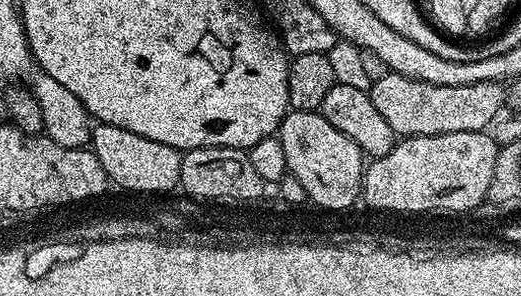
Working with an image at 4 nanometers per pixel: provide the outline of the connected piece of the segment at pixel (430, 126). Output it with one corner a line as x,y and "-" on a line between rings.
390,71
387,77
369,85
375,110
391,125
398,137
435,137
439,133
475,133
486,130
502,114
505,83
485,81
479,85
427,85

